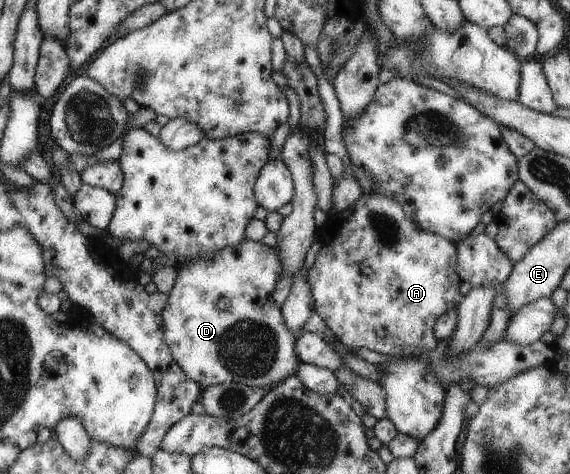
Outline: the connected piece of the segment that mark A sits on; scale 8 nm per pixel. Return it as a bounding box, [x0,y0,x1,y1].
[306,193,461,357]

